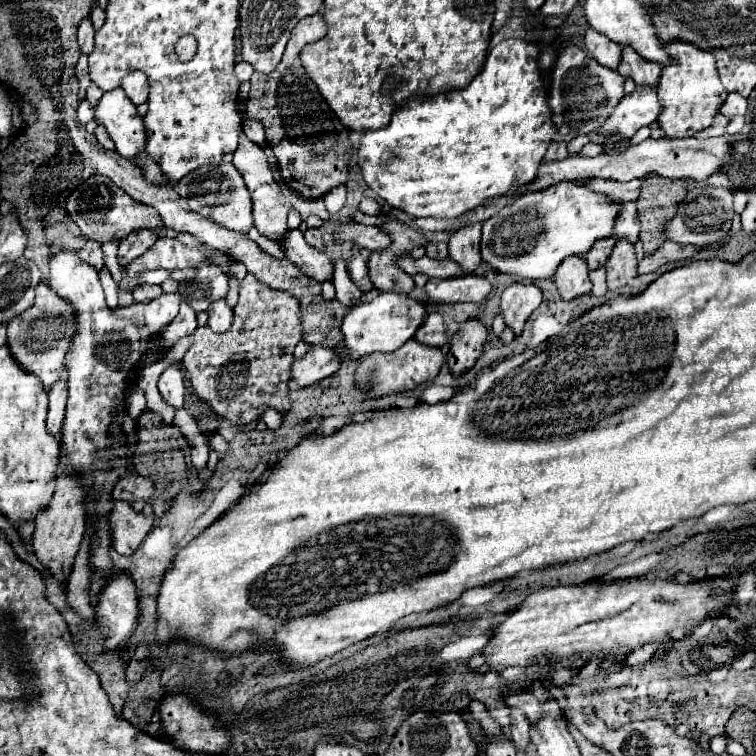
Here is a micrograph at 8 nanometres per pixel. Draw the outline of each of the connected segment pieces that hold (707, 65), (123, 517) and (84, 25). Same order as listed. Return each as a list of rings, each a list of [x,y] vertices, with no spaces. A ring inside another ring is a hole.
[[[671,42],[667,44],[667,50],[671,50],[671,56],[675,58],[675,66],[665,66],[661,72],[657,86],[661,112],[657,116],[657,124],[665,138],[691,138],[711,126],[729,92],[719,80],[715,58],[711,58],[711,54],[685,42]]]
[[[115,502],[109,516],[109,526],[113,530],[113,548],[123,556],[133,556],[153,528],[153,516],[145,518],[127,502]]]
[[[83,20],[77,32],[77,40],[79,40],[79,48],[83,54],[91,54],[95,48],[95,28],[91,26],[91,20]]]

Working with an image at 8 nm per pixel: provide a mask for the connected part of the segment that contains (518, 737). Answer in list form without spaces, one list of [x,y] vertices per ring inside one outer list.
[[[511,710],[511,740],[517,748],[525,750],[529,746],[529,728],[531,728],[531,722],[529,718],[521,712],[521,710]]]

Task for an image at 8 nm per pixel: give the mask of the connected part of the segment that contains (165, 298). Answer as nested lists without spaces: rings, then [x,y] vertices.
[[[163,292],[159,298],[151,300],[145,306],[145,324],[147,324],[147,328],[151,332],[159,332],[167,324],[171,324],[173,318],[179,312],[179,302],[181,302],[181,296],[177,292],[173,292],[173,294]]]

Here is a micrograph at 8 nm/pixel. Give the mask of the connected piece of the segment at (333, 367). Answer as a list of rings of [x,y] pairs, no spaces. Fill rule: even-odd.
[[[311,346],[301,360],[295,360],[291,378],[301,386],[311,386],[335,374],[339,368],[341,368],[341,358],[331,348]]]

